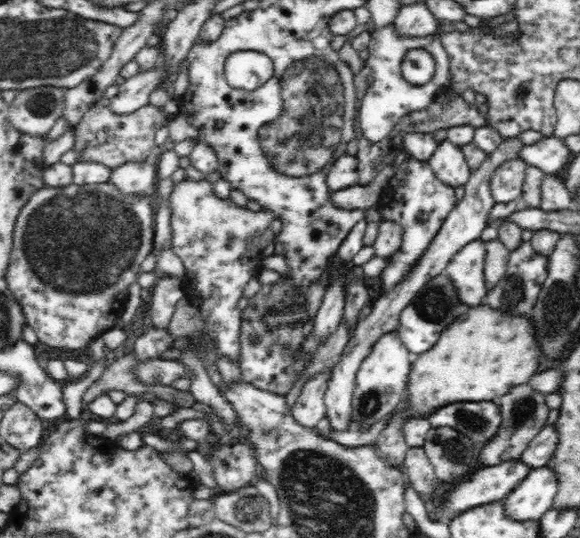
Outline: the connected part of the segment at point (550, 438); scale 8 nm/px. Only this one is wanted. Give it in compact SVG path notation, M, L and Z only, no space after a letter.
M554 424L545 425L541 431L533 437L527 448L522 451L519 459L532 469L546 466L551 453L555 451L558 434L555 433Z

